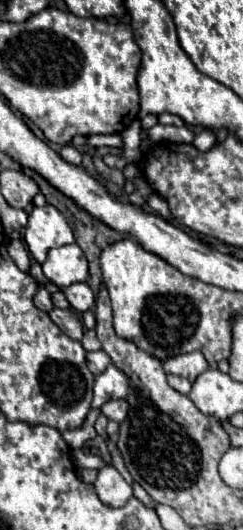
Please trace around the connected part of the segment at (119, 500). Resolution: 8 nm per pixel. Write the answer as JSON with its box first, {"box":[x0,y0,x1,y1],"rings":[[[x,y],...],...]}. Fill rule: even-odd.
{"box":[93,465,133,507],"rings":[[[105,465],[99,469],[93,487],[99,499],[109,507],[123,507],[133,497],[131,485],[121,477],[121,473],[113,465]]]}

